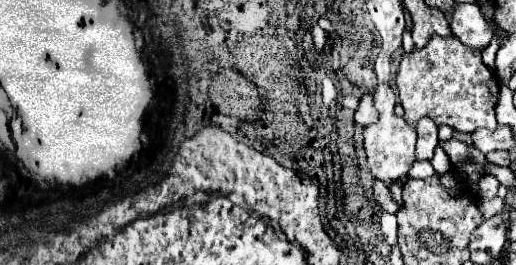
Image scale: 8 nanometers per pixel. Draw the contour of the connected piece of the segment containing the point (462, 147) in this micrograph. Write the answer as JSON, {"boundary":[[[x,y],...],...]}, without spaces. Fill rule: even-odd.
{"boundary":[[[451,139],[451,141],[447,141],[447,143],[439,143],[445,151],[447,151],[447,155],[451,157],[451,161],[453,161],[453,165],[457,163],[463,163],[467,157],[469,157],[469,145],[467,143],[461,143],[461,141],[457,141],[457,139]]]}

